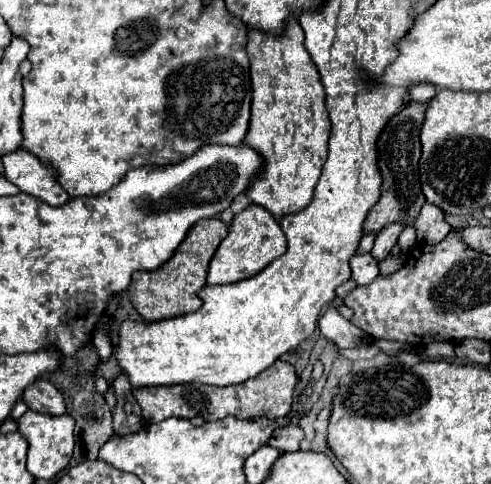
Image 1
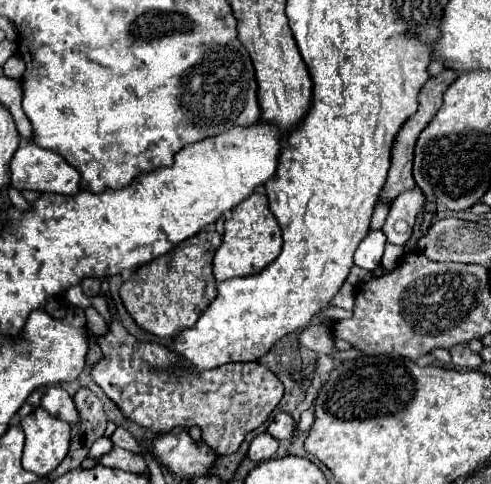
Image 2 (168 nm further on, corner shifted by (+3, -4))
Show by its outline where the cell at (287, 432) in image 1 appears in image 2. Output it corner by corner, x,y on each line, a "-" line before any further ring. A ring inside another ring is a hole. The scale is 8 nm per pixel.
286,412
278,414
266,428
268,434
272,434
272,438
276,440
292,440
292,432
294,432
294,418

